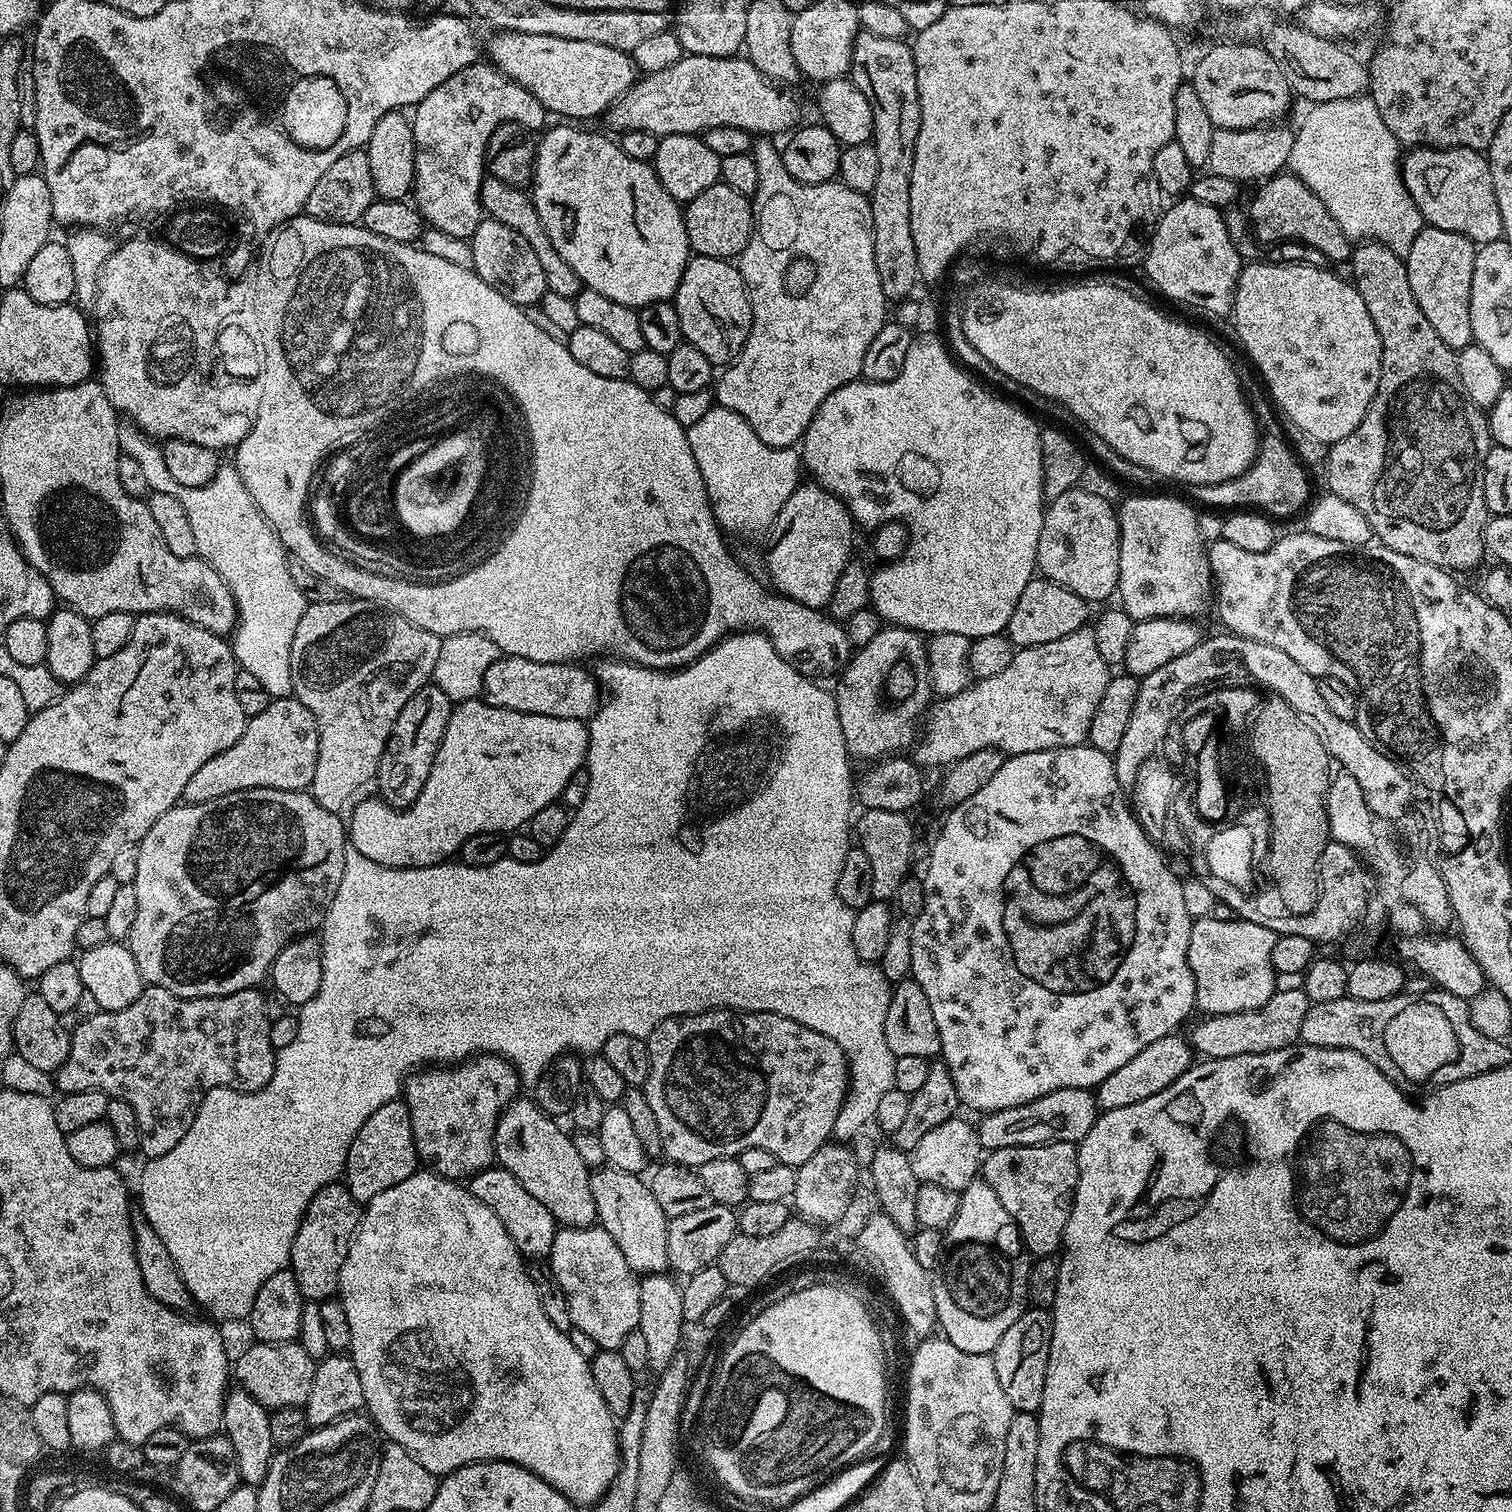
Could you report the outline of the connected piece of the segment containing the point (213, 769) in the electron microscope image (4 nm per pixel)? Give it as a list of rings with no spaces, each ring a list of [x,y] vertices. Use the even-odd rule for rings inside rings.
[[[272,698],[262,714],[248,717],[248,727],[230,750],[210,758],[186,782],[183,799],[189,804],[210,802],[222,798],[222,794],[251,788],[302,792],[311,789],[314,766],[318,766],[318,726],[314,714],[298,699]]]

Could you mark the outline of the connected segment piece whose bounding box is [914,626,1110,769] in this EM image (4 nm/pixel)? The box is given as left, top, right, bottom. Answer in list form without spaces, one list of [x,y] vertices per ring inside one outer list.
[[[1088,626],[1074,630],[1074,634],[1066,634],[1066,638],[1054,638],[1054,642],[1042,642],[1033,648],[1022,648],[1013,651],[1012,661],[1010,666],[1006,666],[1006,670],[1001,670],[1000,673],[993,676],[977,679],[975,682],[969,683],[968,687],[963,688],[958,694],[937,699],[931,705],[930,711],[926,716],[926,723],[922,728],[922,735],[914,745],[914,753],[916,752],[916,756],[914,755],[915,763],[928,769],[936,768],[939,764],[951,766],[956,761],[966,758],[972,752],[977,752],[983,748],[999,748],[1001,752],[1008,756],[1017,756],[1027,752],[1046,750],[1047,748],[1069,748],[1070,746],[1083,744],[1088,739],[1090,721],[1094,718],[1094,710],[1098,710],[1098,702],[1102,702],[1102,694],[1106,691],[1109,679],[1110,665],[1102,658],[1102,654],[1098,654],[1098,645],[1094,643],[1094,634],[1091,627]]]

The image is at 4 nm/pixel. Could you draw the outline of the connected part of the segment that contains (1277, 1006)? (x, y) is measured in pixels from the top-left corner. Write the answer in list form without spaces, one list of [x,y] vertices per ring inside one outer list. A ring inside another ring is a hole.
[[[1303,988],[1275,991],[1266,1003],[1254,1010],[1242,1010],[1238,1014],[1204,1016],[1201,1024],[1193,1030],[1192,1036],[1190,1035],[1190,1043],[1201,1057],[1210,1060],[1289,1048],[1300,1040],[1302,1022],[1306,1018],[1309,1003],[1308,995],[1304,993]]]

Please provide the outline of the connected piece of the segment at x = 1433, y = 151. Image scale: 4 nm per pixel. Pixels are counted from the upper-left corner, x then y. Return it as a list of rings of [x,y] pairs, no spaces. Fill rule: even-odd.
[[[1413,148],[1403,153],[1400,177],[1404,179],[1410,198],[1414,198],[1414,206],[1418,206],[1425,225],[1438,230],[1454,230],[1454,234],[1470,238],[1477,246],[1503,237],[1502,210],[1498,210],[1494,178],[1490,178],[1488,157],[1484,152],[1476,152],[1473,148]]]

